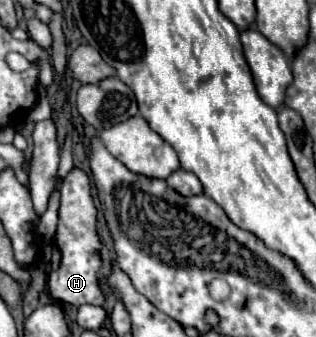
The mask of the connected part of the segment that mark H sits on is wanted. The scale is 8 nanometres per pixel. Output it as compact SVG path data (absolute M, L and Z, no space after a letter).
M73 168L61 186L61 206L59 206L59 226L55 234L57 248L61 252L61 266L57 272L49 274L47 288L49 294L65 304L83 306L83 304L97 304L105 302L105 294L99 286L97 272L101 268L101 240L97 230L97 208L91 198L91 184L89 176L81 168Z

